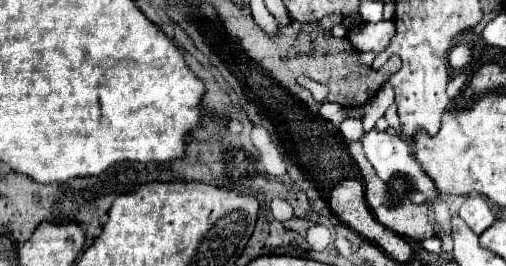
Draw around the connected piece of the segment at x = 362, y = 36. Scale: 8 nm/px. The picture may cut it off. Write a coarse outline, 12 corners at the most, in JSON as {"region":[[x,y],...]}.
{"region":[[393,21],[365,23],[351,35],[359,52],[383,51],[395,33]]}

